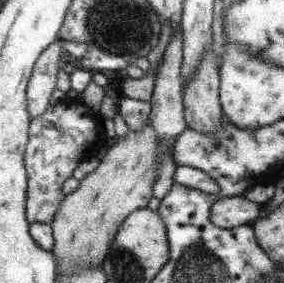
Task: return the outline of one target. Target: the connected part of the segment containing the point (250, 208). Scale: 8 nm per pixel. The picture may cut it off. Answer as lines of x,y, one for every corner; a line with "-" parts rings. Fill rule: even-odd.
232,196
217,200
212,206
211,223
226,229
250,226
259,216
264,204
252,202
243,196

